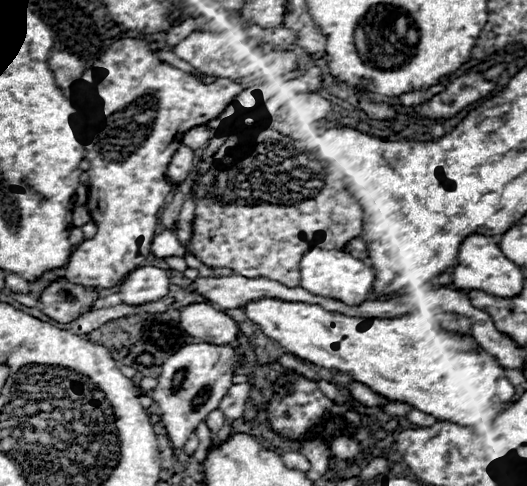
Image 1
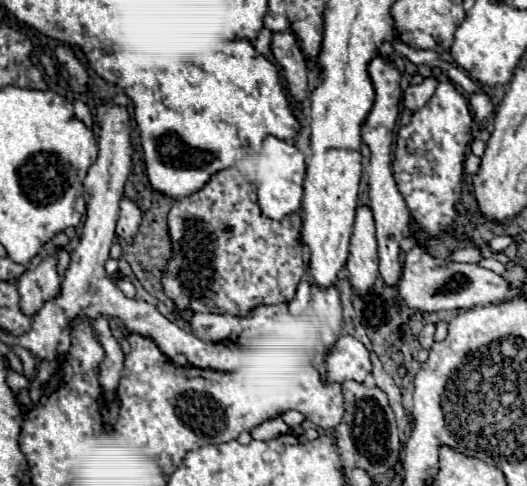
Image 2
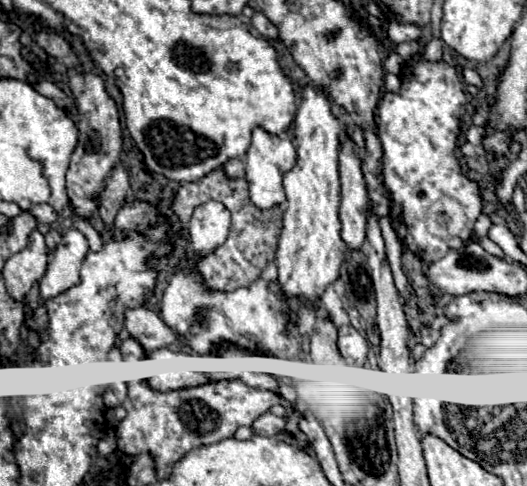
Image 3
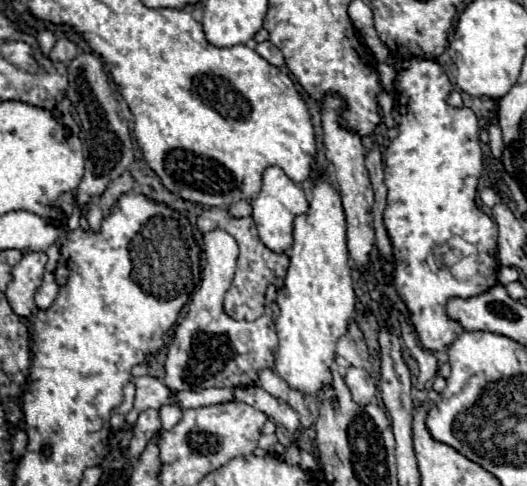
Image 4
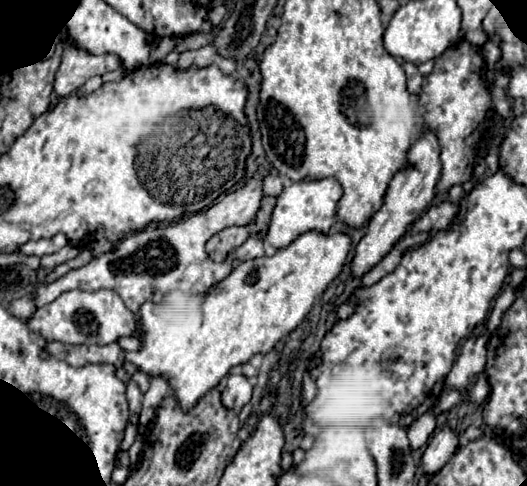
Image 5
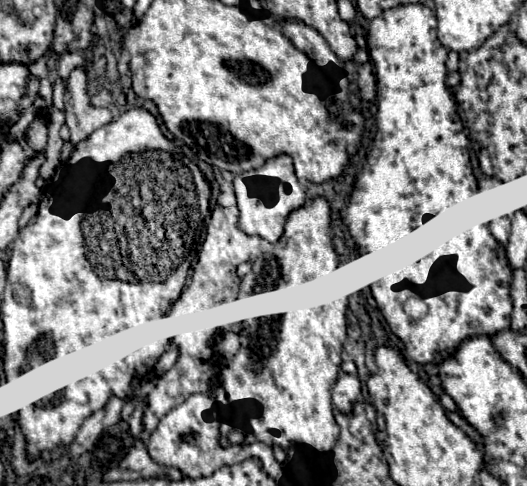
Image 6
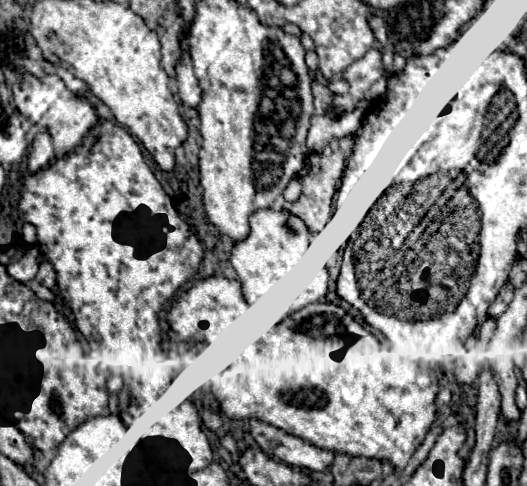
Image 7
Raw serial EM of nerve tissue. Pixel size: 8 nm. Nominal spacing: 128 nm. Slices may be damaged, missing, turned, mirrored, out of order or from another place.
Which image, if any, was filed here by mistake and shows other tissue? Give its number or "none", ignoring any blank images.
none

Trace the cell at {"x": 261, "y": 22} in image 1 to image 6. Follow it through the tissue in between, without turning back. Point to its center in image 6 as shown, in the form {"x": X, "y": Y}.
{"x": 3, "y": 225}

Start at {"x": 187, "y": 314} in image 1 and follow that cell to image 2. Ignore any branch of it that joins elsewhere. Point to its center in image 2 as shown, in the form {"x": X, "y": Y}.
{"x": 363, "y": 264}

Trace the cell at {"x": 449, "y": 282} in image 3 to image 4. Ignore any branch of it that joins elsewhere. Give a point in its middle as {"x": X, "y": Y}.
{"x": 495, "y": 313}

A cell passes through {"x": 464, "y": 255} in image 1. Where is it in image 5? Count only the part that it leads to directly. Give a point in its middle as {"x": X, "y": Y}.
{"x": 423, "y": 30}

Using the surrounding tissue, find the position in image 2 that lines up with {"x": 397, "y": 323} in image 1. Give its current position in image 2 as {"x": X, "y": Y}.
{"x": 311, "y": 100}

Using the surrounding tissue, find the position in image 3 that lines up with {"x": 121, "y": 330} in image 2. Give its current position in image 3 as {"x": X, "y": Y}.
{"x": 114, "y": 322}

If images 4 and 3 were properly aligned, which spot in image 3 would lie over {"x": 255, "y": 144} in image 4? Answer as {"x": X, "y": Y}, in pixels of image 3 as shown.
{"x": 243, "y": 110}

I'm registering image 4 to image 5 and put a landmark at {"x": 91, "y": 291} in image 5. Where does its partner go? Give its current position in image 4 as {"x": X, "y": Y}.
{"x": 185, "y": 422}

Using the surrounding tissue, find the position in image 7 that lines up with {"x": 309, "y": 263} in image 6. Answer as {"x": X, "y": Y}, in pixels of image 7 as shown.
{"x": 224, "y": 199}

